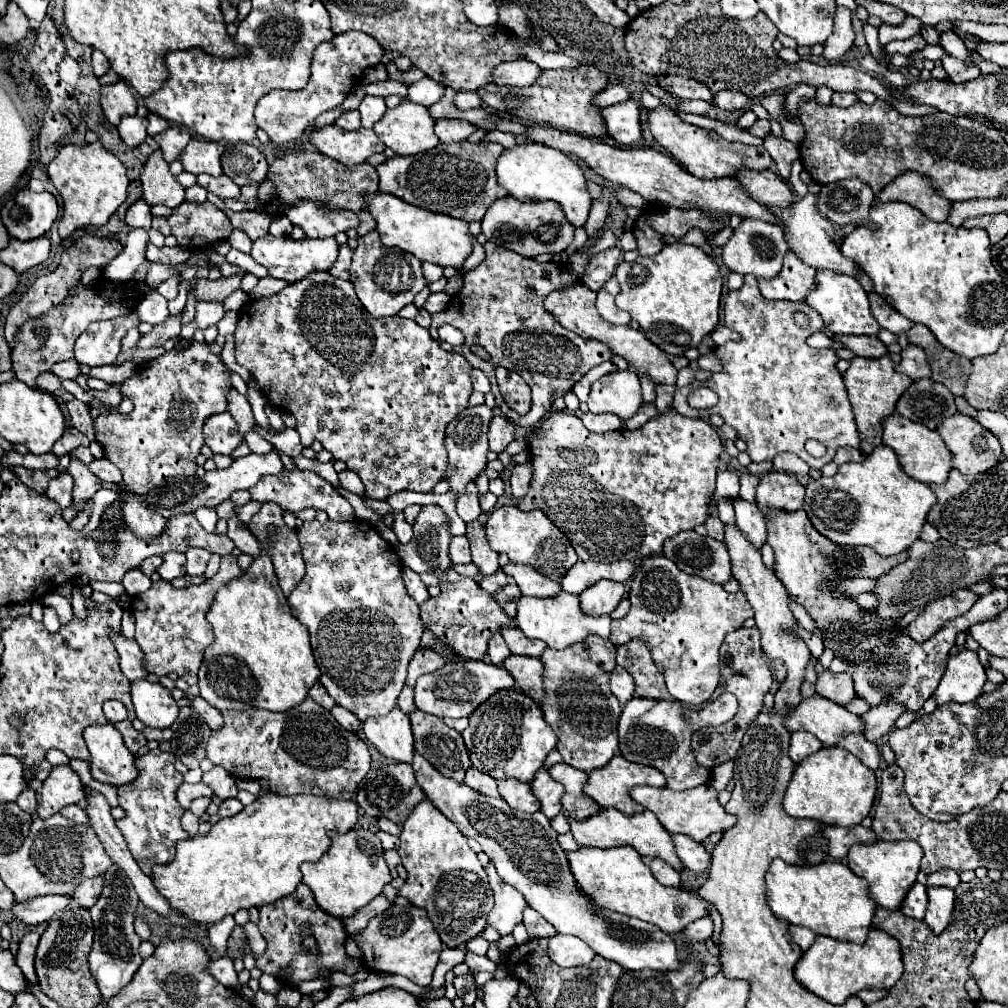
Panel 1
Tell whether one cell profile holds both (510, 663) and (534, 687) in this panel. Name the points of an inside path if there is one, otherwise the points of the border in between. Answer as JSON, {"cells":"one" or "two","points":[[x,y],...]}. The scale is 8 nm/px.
{"cells":"one","points":[[527,681]]}

